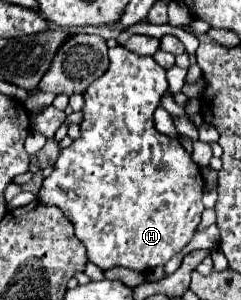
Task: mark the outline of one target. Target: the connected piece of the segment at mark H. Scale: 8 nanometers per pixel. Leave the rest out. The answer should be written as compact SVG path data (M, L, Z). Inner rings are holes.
M115 47L115 49L109 49L109 59L111 59L111 65L107 69L107 73L99 79L93 81L91 87L87 87L87 91L83 93L85 97L85 105L81 109L83 113L83 121L79 123L79 129L81 129L81 135L69 145L65 147L61 153L59 153L59 159L55 163L55 171L43 181L41 185L41 191L37 193L37 199L45 205L55 205L59 207L65 217L73 223L75 227L75 237L87 247L87 257L91 263L95 263L97 267L101 269L111 269L111 267L127 267L127 269L135 269L135 271L149 271L149 269L155 269L157 265L165 265L171 257L175 257L193 237L199 221L201 221L201 213L203 213L203 203L201 203L201 197L203 197L203 189L205 189L205 181L201 177L201 169L191 161L191 155L183 149L181 141L179 139L173 139L169 135L163 135L155 129L155 123L153 123L153 113L155 109L159 107L159 101L161 101L161 95L167 91L167 77L165 77L165 69L159 67L155 63L153 57L141 57L141 55L135 55L131 51L127 51L125 47Z

